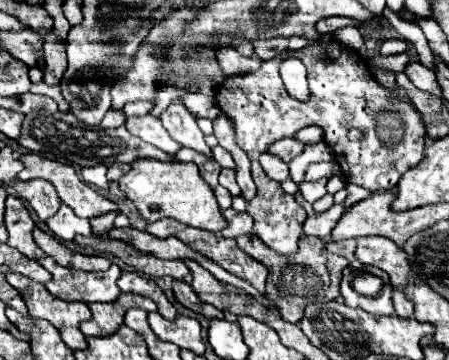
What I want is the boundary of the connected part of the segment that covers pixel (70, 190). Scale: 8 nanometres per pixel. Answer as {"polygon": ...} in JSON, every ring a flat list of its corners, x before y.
{"polygon":[[23,154,21,162,25,164,25,168,17,174,19,180,33,180,33,178,49,180,57,188,61,202,71,206,77,216,93,218,117,210,117,204,101,196,91,186,87,186,77,176,71,164,61,164,57,160,43,158,39,154]]}

